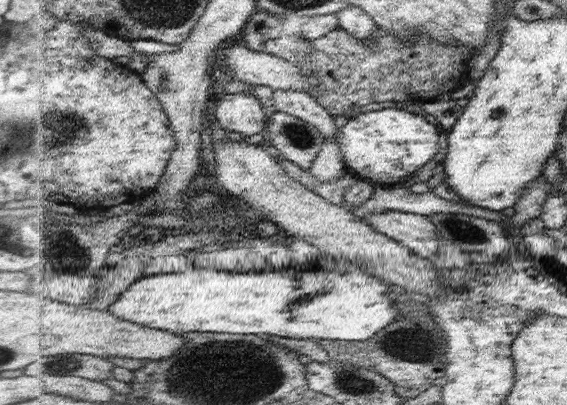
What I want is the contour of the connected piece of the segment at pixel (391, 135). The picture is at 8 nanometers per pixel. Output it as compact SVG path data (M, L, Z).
M402 108L362 112L339 129L339 142L349 165L349 173L373 181L376 185L401 185L404 183L404 178L418 173L430 162L435 162L441 150L441 139L442 128L439 124L430 123L424 115L411 113Z

